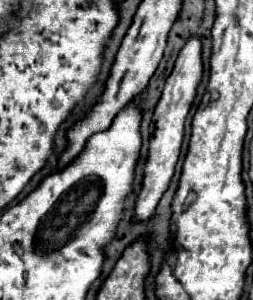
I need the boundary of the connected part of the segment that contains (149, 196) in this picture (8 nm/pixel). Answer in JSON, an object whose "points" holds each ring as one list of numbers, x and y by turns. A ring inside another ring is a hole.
{"points":[[197,36,189,38,189,42,185,44,185,48,179,52,179,58,175,62,175,68,171,72,171,76,165,82,163,94,155,106,153,112,153,136,149,140,149,152,147,152,147,162,143,168,143,180,141,180,141,192,137,196,135,202,135,210,133,210,133,222,145,222,155,214,155,208,163,196,163,192,169,186,169,180,173,176,175,164,179,160,179,152,181,152,181,142,183,142,183,128,185,128,185,118,191,110,191,104,195,100,195,92,197,86,203,78,203,64,201,64,201,40]]}

